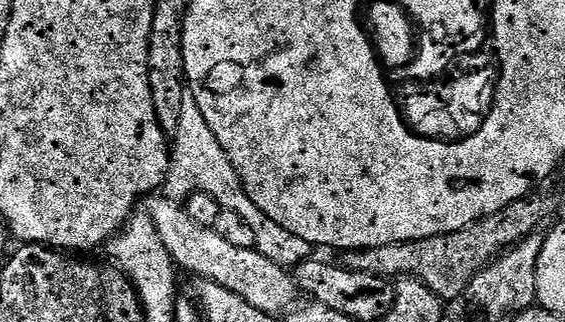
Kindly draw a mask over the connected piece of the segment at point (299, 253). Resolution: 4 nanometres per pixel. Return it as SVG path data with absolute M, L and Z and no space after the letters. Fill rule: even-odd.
M184 98L181 102L181 118L169 151L171 153L170 175L176 176L181 183L188 184L188 189L209 194L214 201L217 201L220 209L237 214L252 231L254 248L265 258L289 270L314 255L315 250L311 244L305 242L303 238L291 234L283 227L277 226L248 198L238 174L235 173L235 168L231 165L231 159L225 154L221 142L217 142L209 122L205 122L195 100Z

